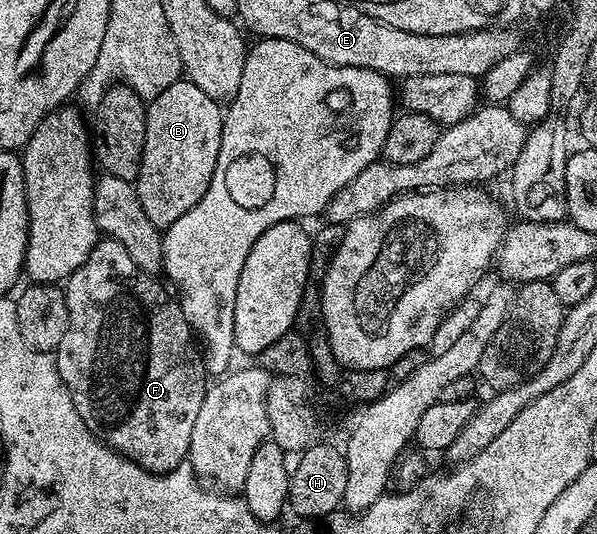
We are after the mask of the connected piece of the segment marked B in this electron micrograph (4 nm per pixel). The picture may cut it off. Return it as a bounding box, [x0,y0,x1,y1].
[134,79,224,231]

